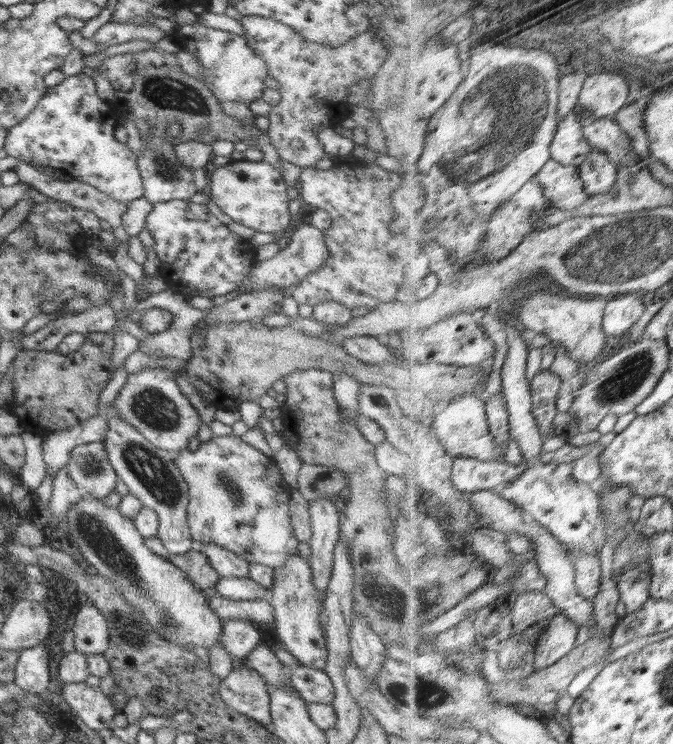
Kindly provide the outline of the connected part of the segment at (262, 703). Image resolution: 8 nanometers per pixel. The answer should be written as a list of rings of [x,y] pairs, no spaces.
[[[233,663],[232,671],[219,684],[220,697],[228,708],[263,726],[272,723],[269,689],[267,682],[247,663]]]

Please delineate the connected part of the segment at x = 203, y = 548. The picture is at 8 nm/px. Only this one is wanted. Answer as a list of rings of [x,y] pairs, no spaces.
[[[212,542],[195,545],[198,551],[207,559],[209,566],[223,578],[248,578],[249,563],[245,562],[232,550],[217,546]]]

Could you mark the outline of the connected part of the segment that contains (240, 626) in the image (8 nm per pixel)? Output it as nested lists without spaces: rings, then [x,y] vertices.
[[[238,619],[223,622],[219,642],[228,655],[236,659],[248,657],[263,639],[252,621]]]

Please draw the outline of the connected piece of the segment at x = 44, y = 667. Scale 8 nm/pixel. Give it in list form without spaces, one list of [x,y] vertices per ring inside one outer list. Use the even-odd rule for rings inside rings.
[[[44,644],[22,650],[14,671],[16,686],[24,692],[43,696],[50,684],[49,660]]]

